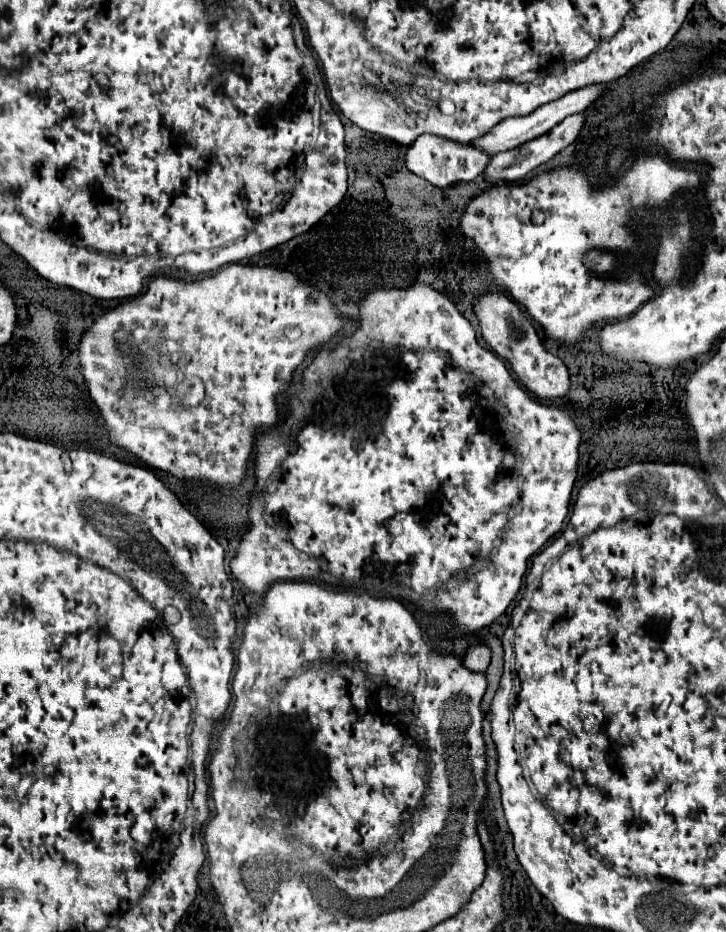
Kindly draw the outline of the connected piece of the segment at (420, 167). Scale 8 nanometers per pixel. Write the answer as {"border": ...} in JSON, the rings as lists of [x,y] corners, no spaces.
{"border":[[[435,134],[419,136],[407,150],[407,168],[437,188],[449,188],[449,186],[459,184],[459,182],[475,180],[477,176],[483,174],[487,160],[489,160],[489,156],[485,152],[475,152],[475,148],[445,140],[445,138],[435,136]]]}

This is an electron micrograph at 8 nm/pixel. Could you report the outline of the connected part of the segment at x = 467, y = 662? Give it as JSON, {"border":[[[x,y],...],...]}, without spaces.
{"border":[[[483,644],[467,650],[467,654],[465,654],[465,658],[463,658],[463,666],[465,666],[467,670],[471,670],[471,672],[481,672],[481,674],[487,670],[489,662],[491,662],[491,650],[489,650],[487,646],[483,646]]]}

